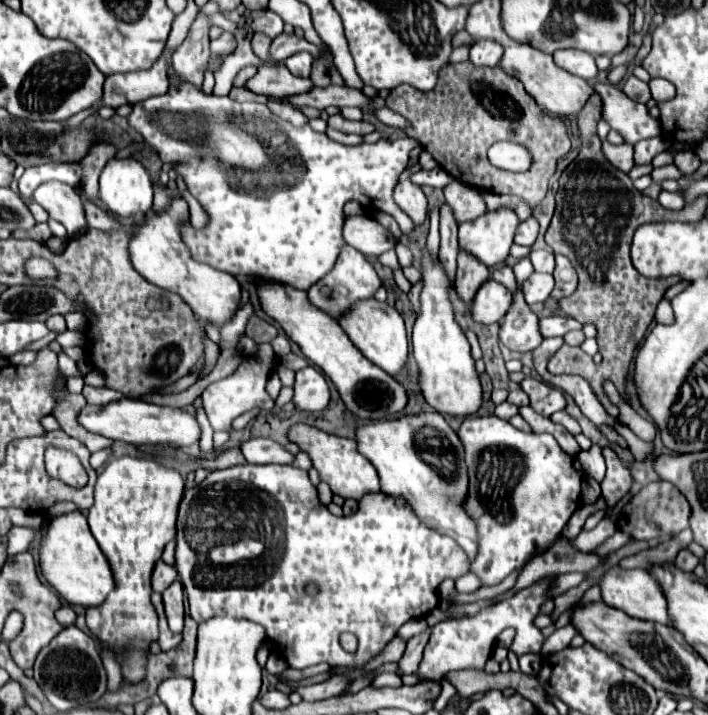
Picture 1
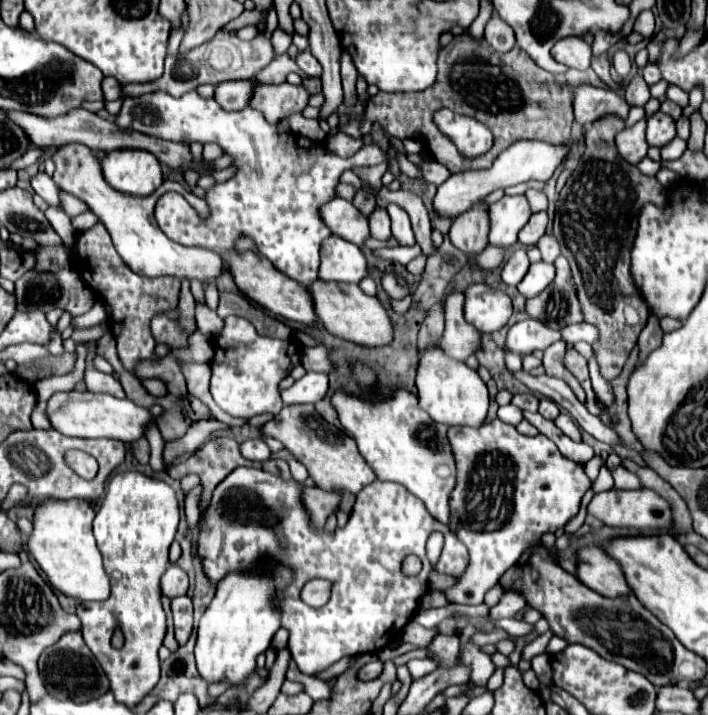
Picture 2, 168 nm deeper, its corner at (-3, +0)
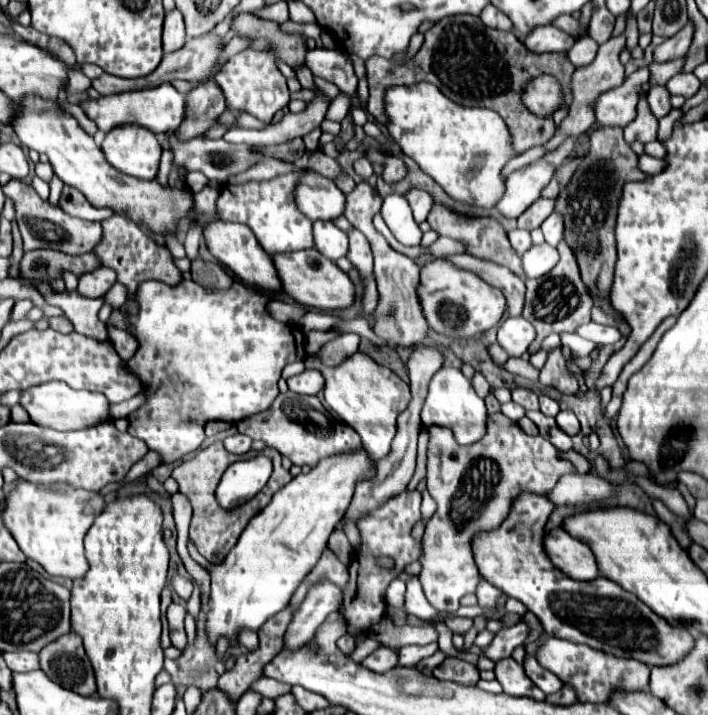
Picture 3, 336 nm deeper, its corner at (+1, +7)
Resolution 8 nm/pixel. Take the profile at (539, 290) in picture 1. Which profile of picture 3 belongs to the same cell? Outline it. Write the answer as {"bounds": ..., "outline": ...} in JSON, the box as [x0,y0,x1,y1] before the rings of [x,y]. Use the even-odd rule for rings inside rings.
{"bounds":[523,243,559,279],"outline":[[[543,243],[537,247],[531,247],[523,255],[523,275],[525,279],[537,279],[547,275],[559,261],[559,253],[555,247]]]}

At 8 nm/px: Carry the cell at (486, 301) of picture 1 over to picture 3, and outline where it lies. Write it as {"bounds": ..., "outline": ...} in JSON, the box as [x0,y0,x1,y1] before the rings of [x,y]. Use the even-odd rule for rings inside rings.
{"bounds":[419,259,507,339],"outline":[[[435,259],[433,263],[427,263],[421,269],[419,297],[429,327],[433,327],[437,333],[461,339],[471,339],[499,325],[503,311],[507,309],[507,301],[499,289],[487,285],[475,273],[457,269],[455,265],[443,259]]]}

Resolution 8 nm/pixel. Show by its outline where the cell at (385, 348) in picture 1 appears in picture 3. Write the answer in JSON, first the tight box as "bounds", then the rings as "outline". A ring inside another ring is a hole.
{"bounds":[273,249,357,311],"outline":[[[317,249],[299,251],[299,253],[283,253],[283,257],[273,257],[273,261],[279,273],[279,279],[283,283],[283,291],[305,307],[335,311],[335,309],[347,309],[357,301],[355,285],[349,279],[349,275],[343,273],[335,263],[323,259]]]}

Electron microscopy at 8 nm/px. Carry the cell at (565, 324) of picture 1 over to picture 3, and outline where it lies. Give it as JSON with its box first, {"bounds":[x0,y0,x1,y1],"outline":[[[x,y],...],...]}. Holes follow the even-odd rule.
{"bounds":[577,323,621,347],"outline":[[[587,323],[587,325],[581,325],[577,331],[577,335],[593,341],[597,347],[601,345],[613,345],[621,339],[621,333],[617,327],[607,327],[607,325],[599,325],[599,323]]]}

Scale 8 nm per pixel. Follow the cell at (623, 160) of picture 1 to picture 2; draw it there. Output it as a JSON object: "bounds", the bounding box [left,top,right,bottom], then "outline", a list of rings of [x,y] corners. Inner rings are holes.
{"bounds":[617,120,647,164],"outline":[[[639,120],[635,126],[625,128],[623,132],[617,134],[617,148],[619,154],[629,162],[629,164],[637,164],[645,154],[647,154],[647,140],[645,140],[645,124],[647,120]]]}

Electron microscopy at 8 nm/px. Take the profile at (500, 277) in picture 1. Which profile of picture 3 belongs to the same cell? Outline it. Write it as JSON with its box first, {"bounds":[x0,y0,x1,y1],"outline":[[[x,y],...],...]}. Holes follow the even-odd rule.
{"bounds":[507,229,531,257],"outline":[[[513,229],[507,233],[507,237],[509,237],[511,247],[515,249],[515,253],[519,257],[531,247],[531,237],[529,237],[529,231],[525,231],[525,229]]]}

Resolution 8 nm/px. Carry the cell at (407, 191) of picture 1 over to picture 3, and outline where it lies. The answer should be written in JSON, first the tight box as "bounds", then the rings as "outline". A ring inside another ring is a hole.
{"bounds":[445,253,525,317],"outline":[[[467,253],[461,255],[461,257],[445,257],[445,259],[453,261],[453,265],[459,267],[459,269],[467,269],[467,271],[477,273],[489,285],[501,289],[505,293],[505,299],[507,299],[507,305],[509,305],[509,313],[513,317],[521,315],[523,297],[525,297],[525,281],[519,275],[515,275],[513,271],[509,271],[503,265],[497,265],[493,261],[479,259],[479,257],[467,255]]]}

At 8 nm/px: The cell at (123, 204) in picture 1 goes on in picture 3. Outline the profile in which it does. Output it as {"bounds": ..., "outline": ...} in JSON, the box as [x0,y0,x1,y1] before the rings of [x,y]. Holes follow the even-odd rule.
{"bounds":[101,125,161,179],"outline":[[[135,125],[115,127],[105,135],[101,149],[117,171],[137,179],[155,179],[161,157],[161,143],[155,133]]]}

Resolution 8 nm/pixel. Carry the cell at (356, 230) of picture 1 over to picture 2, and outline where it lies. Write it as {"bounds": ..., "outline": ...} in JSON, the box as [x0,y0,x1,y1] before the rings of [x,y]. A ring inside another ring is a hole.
{"bounds":[319,200,369,246],"outline":[[[329,200],[327,204],[323,204],[323,208],[319,208],[319,216],[323,216],[323,222],[327,224],[327,228],[331,228],[331,234],[345,238],[357,246],[361,246],[369,236],[367,218],[349,200]]]}

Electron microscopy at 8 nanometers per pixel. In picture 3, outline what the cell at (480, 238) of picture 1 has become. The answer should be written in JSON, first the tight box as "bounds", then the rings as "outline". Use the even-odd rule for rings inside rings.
{"bounds":[495,161,555,219],"outline":[[[535,161],[511,173],[505,181],[505,193],[495,209],[503,219],[517,219],[531,203],[537,201],[541,189],[551,181],[555,167],[545,161]]]}

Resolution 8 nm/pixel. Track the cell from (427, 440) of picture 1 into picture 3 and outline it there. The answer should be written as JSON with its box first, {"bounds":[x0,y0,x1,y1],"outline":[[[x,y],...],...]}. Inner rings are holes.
{"bounds":[305,353,411,461],"outline":[[[363,353],[351,355],[345,363],[337,365],[337,367],[325,367],[315,357],[307,357],[305,367],[319,369],[323,373],[327,405],[349,427],[353,427],[359,433],[367,455],[373,461],[387,457],[391,453],[391,441],[397,433],[397,417],[411,403],[409,383],[399,379],[391,369],[377,365],[371,357],[367,357]]]}

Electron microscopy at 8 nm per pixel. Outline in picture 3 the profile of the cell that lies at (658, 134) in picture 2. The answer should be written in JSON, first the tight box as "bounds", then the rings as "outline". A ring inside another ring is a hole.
{"bounds":[647,87,671,119],"outline":[[[651,87],[647,93],[647,101],[651,107],[651,113],[661,119],[671,111],[671,103],[669,103],[669,91],[665,87]]]}

